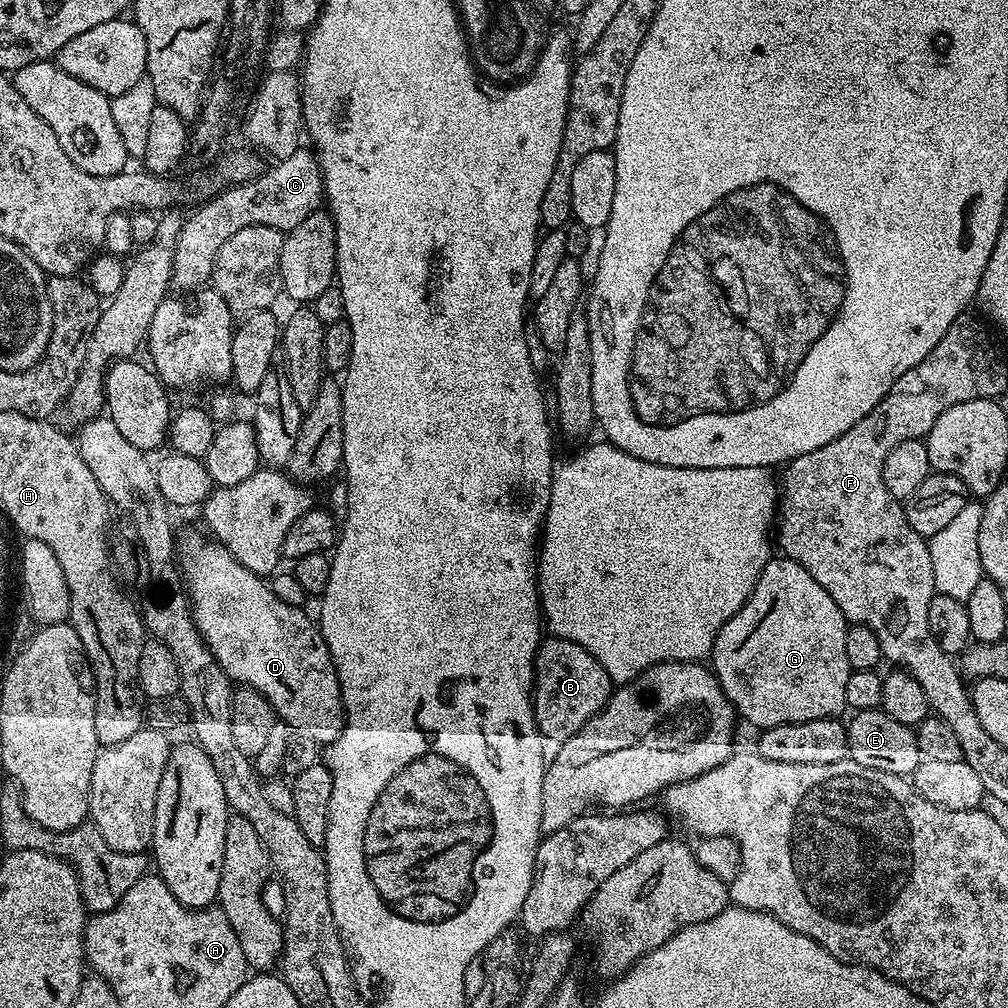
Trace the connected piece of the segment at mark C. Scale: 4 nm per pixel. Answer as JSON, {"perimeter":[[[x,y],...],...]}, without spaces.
{"perimeter":[[[301,146],[294,154],[275,161],[273,165],[246,183],[221,189],[214,196],[209,197],[196,212],[185,217],[182,230],[179,231],[175,242],[174,262],[172,263],[172,285],[177,291],[190,294],[203,289],[211,281],[218,250],[222,248],[227,238],[232,238],[239,230],[244,230],[246,226],[266,225],[287,232],[321,207],[324,200],[324,178],[321,174],[320,163],[311,149]]]}

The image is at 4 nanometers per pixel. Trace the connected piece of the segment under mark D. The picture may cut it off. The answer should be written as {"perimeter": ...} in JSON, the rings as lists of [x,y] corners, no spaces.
{"perimeter":[[[184,532],[181,536],[179,533],[174,540],[174,556],[192,605],[192,617],[202,638],[208,643],[208,649],[229,680],[261,692],[277,717],[289,728],[306,733],[321,746],[333,744],[338,734],[342,734],[346,713],[340,693],[340,679],[317,621],[313,617],[311,620],[303,607],[295,608],[282,602],[265,577],[246,570],[246,566],[238,562],[238,558],[234,558],[226,546],[219,544],[211,535],[200,532]]]}

